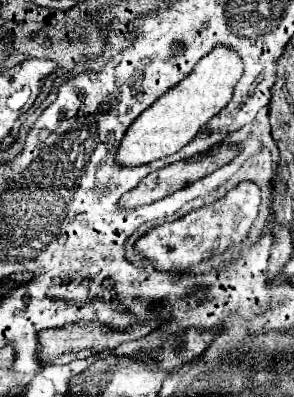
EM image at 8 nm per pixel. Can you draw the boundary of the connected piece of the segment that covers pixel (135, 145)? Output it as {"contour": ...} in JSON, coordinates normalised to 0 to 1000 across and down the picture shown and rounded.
{"contour":[[[735,118],[707,134],[667,174],[592,224],[551,239],[510,275],[497,275],[429,330],[401,375],[395,406],[422,421],[469,421],[585,385],[605,385],[687,315],[701,315],[735,285],[748,285],[789,249],[789,224],[823,189],[823,154],[782,118]]]}

